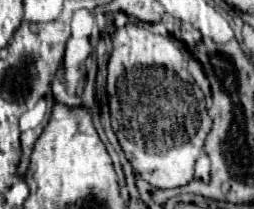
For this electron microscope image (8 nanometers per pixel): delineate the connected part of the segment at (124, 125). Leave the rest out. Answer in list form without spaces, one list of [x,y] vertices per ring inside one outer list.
[[[127,23],[123,29],[115,31],[113,35],[113,53],[109,57],[109,77],[107,77],[107,93],[109,93],[109,105],[111,105],[111,115],[113,115],[113,129],[119,137],[119,143],[127,155],[127,159],[131,161],[131,165],[135,169],[139,169],[139,175],[155,189],[175,189],[175,187],[183,187],[187,185],[191,179],[193,179],[193,167],[195,167],[195,161],[199,159],[203,151],[204,141],[211,130],[211,117],[205,109],[205,101],[201,97],[201,93],[195,89],[193,83],[189,81],[183,81],[179,71],[183,71],[183,53],[179,51],[179,47],[175,45],[173,39],[169,37],[161,37],[161,35],[155,35],[151,33],[149,29],[145,27],[139,27],[135,23]]]

